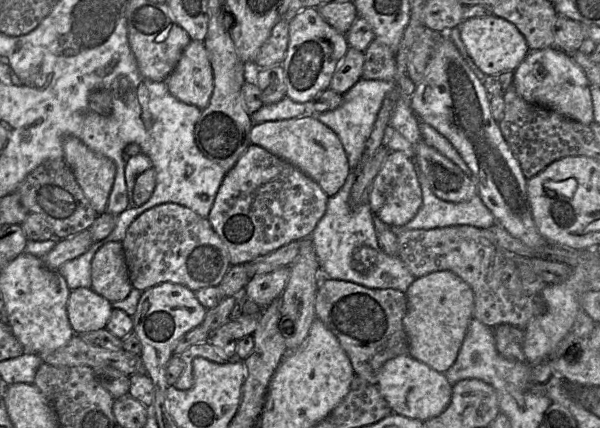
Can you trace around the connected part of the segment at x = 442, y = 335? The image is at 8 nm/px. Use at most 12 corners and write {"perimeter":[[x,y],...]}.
{"perimeter":[[450,271],[406,292],[408,354],[455,362],[474,293]]}

